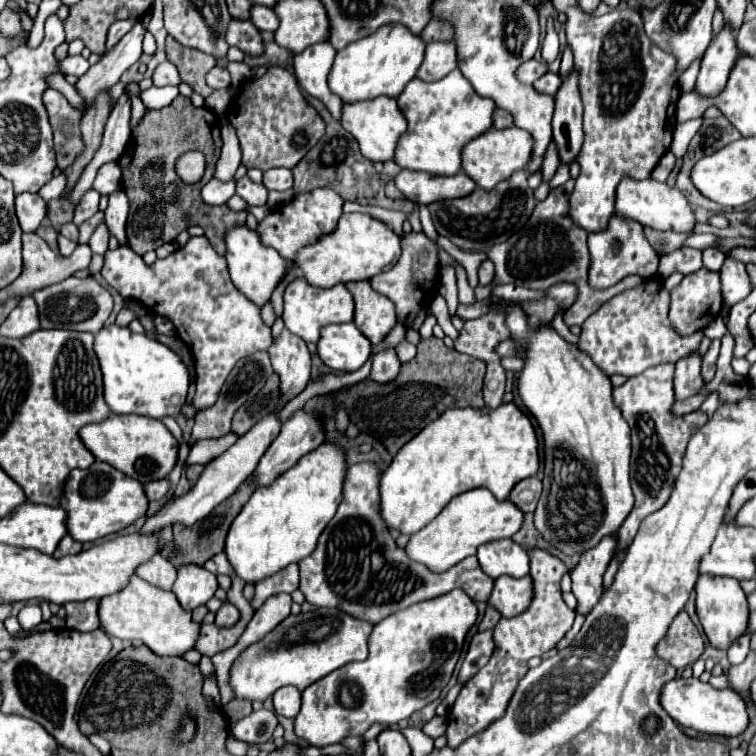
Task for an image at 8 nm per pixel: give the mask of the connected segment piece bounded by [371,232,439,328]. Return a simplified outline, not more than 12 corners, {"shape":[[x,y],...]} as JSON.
{"shape":[[423,232],[405,234],[391,270],[373,290],[411,328],[437,292],[439,248]]}

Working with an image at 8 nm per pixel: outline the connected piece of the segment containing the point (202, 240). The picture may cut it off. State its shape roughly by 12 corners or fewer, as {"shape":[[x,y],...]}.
{"shape":[[193,236],[151,266],[105,252],[105,282],[169,318],[195,356],[193,406],[273,344],[225,258]]}

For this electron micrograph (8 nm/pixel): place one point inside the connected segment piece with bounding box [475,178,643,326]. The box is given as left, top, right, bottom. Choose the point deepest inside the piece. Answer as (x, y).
(551, 248)

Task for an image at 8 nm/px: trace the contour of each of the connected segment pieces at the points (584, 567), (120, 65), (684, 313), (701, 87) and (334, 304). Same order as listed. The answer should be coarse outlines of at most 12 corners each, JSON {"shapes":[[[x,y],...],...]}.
{"shapes":[[[617,536],[587,550],[575,570],[577,610],[589,614],[603,592],[603,574]],[[141,22],[77,82],[85,104],[119,82],[143,54]],[[719,272],[687,274],[671,290],[669,318],[693,334],[721,312]],[[729,28],[703,56],[695,92],[717,96],[735,62]],[[303,276],[283,294],[285,328],[317,342],[327,324],[353,320],[345,284],[309,286]]]}

